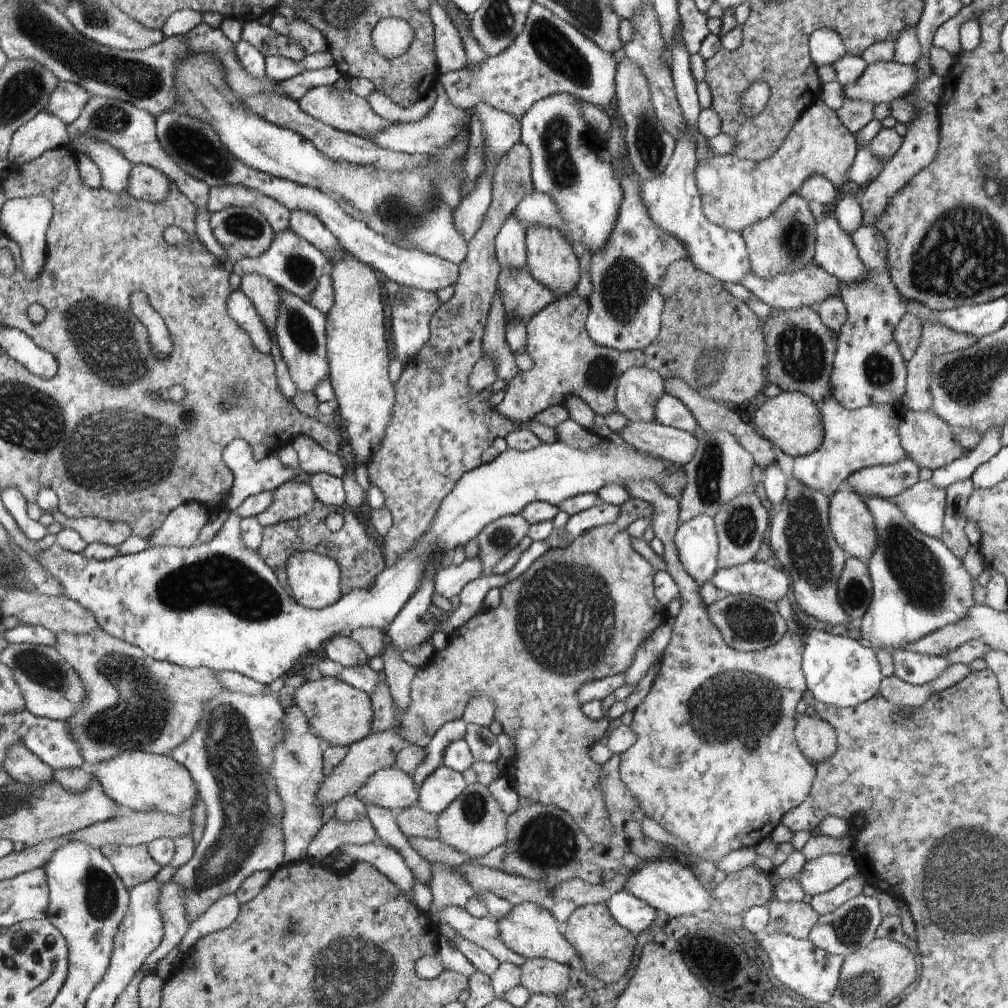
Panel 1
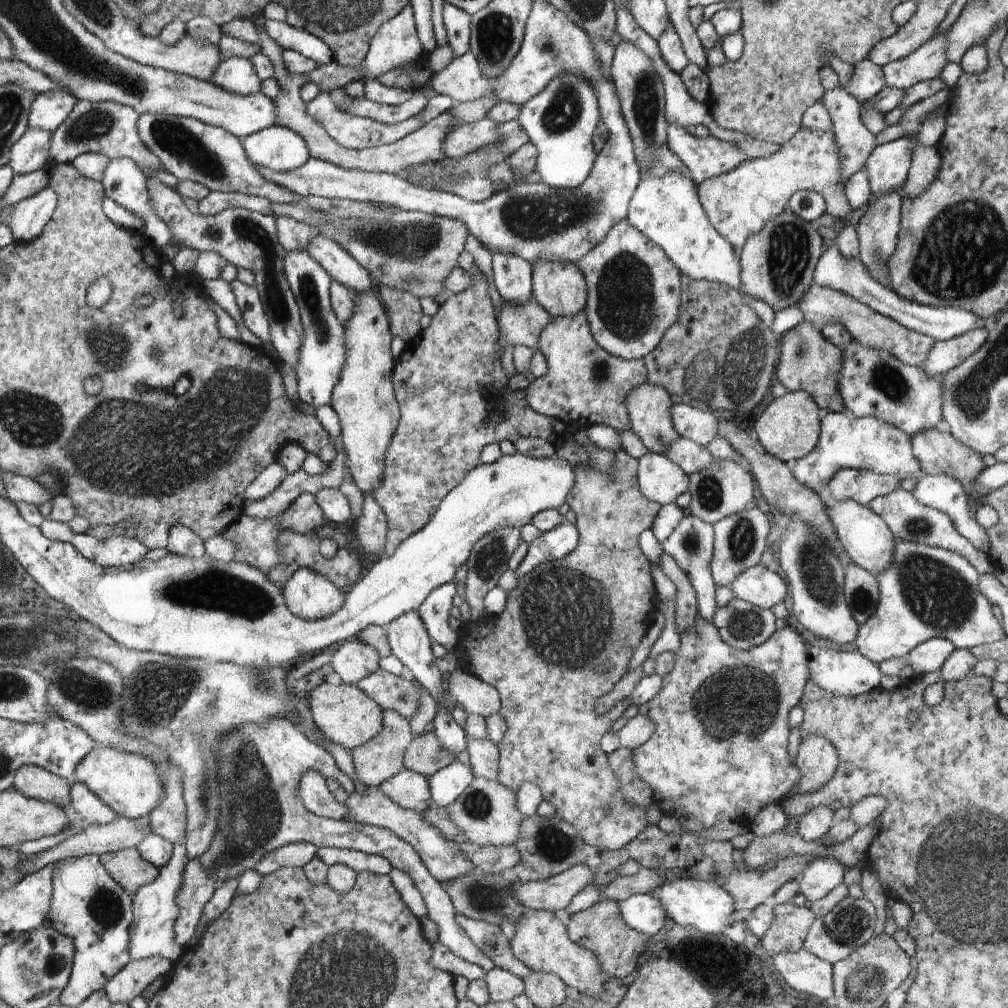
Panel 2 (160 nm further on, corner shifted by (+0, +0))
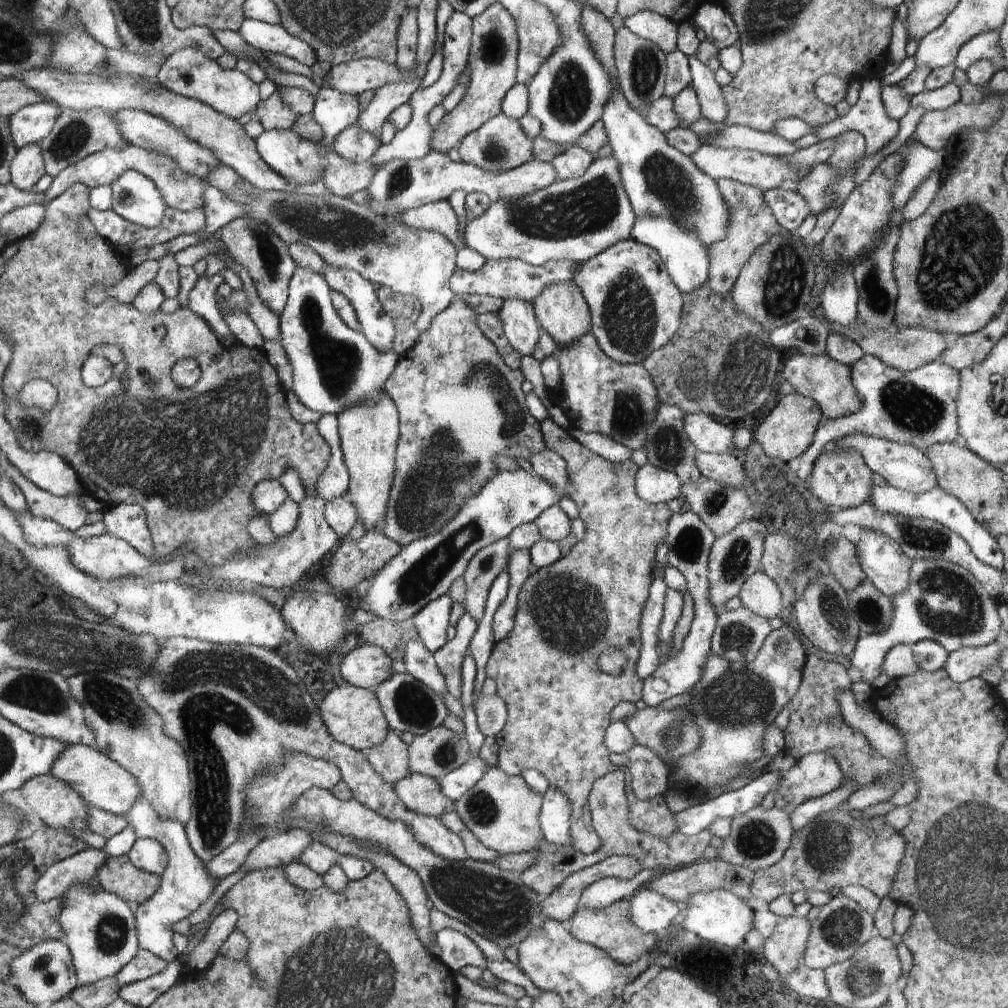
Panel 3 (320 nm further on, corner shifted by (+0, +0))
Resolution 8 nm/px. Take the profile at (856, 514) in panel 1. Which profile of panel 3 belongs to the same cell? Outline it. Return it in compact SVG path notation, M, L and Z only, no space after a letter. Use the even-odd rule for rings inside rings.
M878 530L862 532L860 540L854 544L854 550L860 568L879 592L892 599L908 590L913 561L886 534Z

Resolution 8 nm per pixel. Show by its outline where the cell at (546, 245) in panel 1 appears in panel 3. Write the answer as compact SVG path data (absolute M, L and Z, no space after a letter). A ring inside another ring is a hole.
M556 282L556 284L548 284L544 290L540 290L540 294L534 298L533 308L541 329L546 330L550 334L550 338L556 342L557 347L570 344L578 338L582 338L584 334L590 332L591 316L590 308L580 292L580 288L576 286L576 282Z

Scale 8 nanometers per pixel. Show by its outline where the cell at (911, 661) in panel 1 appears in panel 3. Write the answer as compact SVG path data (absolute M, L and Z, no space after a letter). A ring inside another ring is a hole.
M991 643L982 647L963 647L953 651L949 659L949 675L954 683L961 684L980 677L984 670L999 666L1000 652L1004 647Z

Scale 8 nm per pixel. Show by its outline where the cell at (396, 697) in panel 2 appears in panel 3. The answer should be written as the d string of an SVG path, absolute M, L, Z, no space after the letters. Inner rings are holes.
M392 673L392 676L373 690L380 703L389 728L398 732L423 735L443 724L448 714L443 698L428 685L416 680L411 674Z

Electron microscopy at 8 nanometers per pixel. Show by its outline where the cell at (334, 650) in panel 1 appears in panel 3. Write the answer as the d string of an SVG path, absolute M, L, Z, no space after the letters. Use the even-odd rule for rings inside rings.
M368 643L362 646L350 645L342 655L338 678L342 683L348 683L353 687L374 690L394 672L392 659L376 645Z

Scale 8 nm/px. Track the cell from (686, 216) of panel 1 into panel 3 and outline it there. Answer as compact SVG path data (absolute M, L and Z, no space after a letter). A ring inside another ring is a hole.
M644 214L642 218L634 220L634 226L630 230L631 238L641 244L654 248L662 262L672 282L678 286L681 294L688 294L698 290L704 282L708 281L710 272L710 248L704 246L696 234L696 230L686 230L678 222L666 216L654 216L654 214Z

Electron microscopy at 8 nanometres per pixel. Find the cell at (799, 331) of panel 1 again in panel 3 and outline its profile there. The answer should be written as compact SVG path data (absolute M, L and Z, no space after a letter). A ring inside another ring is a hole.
M796 352L788 360L782 371L782 376L796 390L796 393L815 401L824 419L830 422L846 418L860 410L860 396L852 386L850 367L833 360L827 353L818 356L808 356Z

